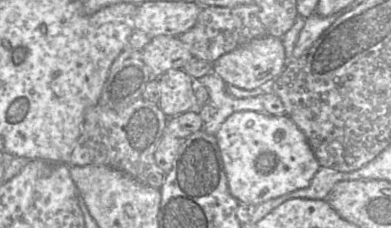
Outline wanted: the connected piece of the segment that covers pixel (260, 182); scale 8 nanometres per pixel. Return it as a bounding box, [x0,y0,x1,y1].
[215,110,320,206]

